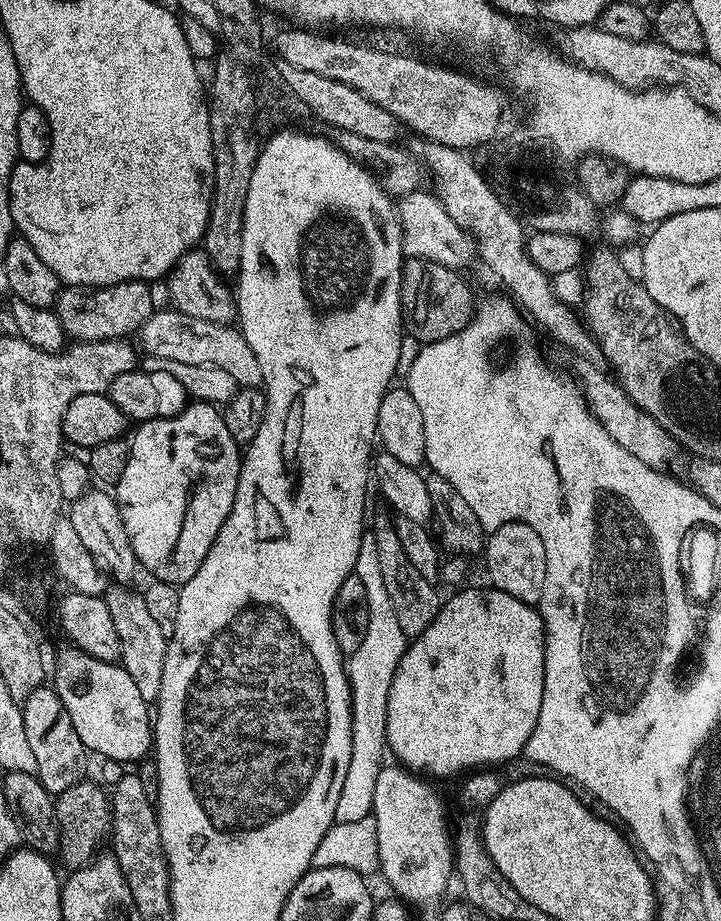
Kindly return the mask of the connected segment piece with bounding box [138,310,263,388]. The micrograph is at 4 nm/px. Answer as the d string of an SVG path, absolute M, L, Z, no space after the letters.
M155 311L138 333L138 339L150 355L174 362L178 366L213 365L234 377L239 387L260 388L263 385L263 376L261 367L257 364L257 356L239 329L196 319L183 312L167 311Z

